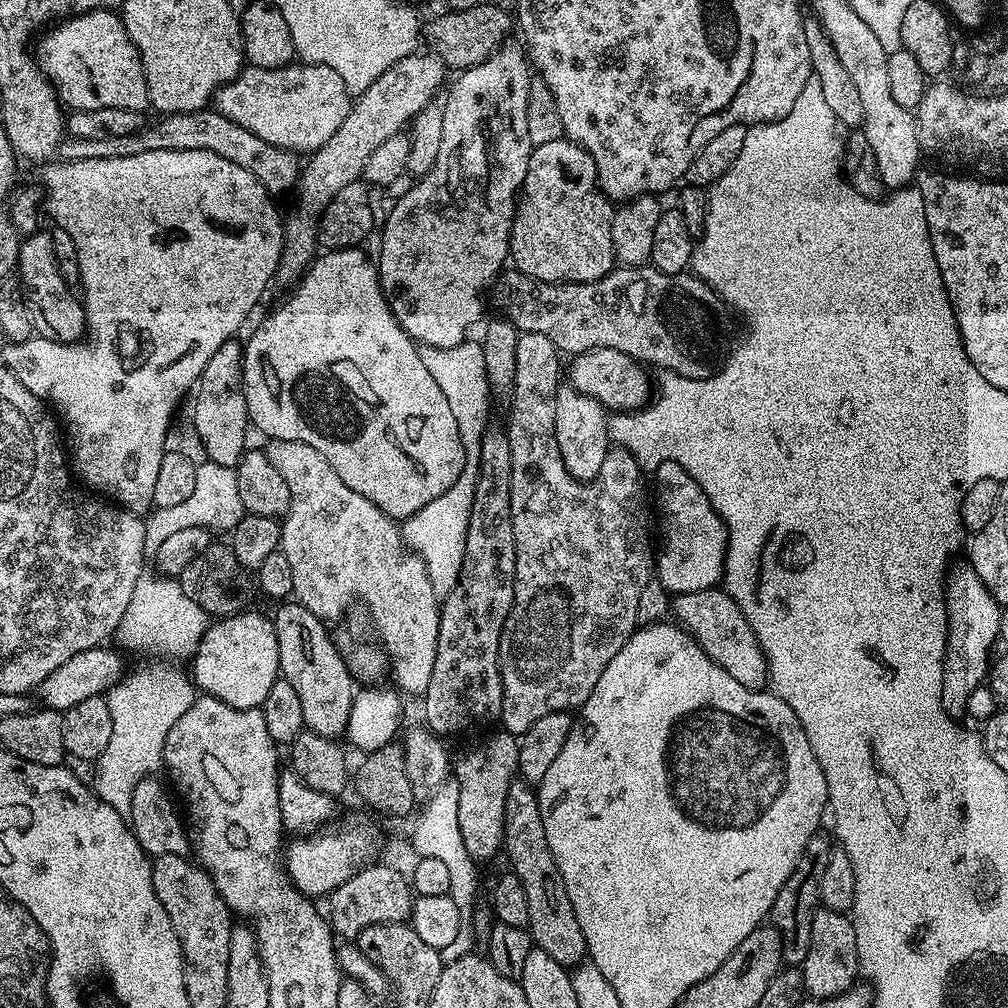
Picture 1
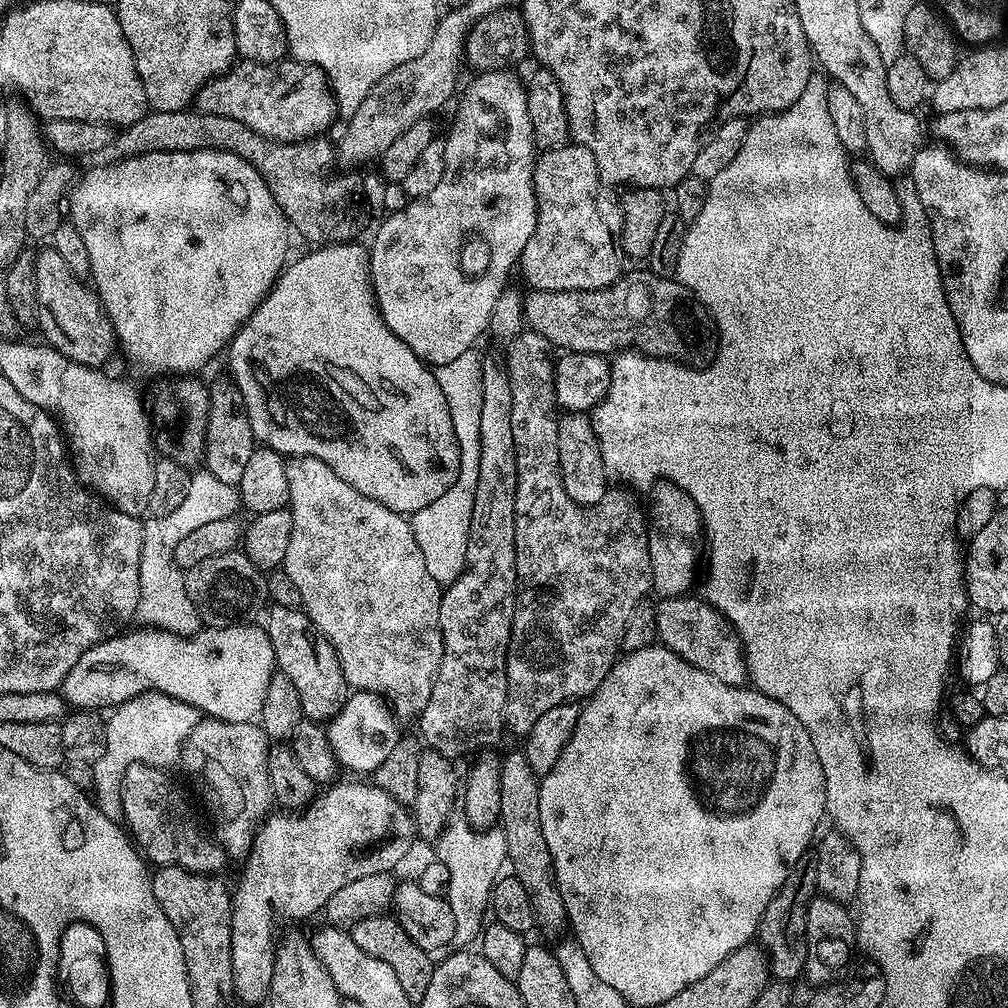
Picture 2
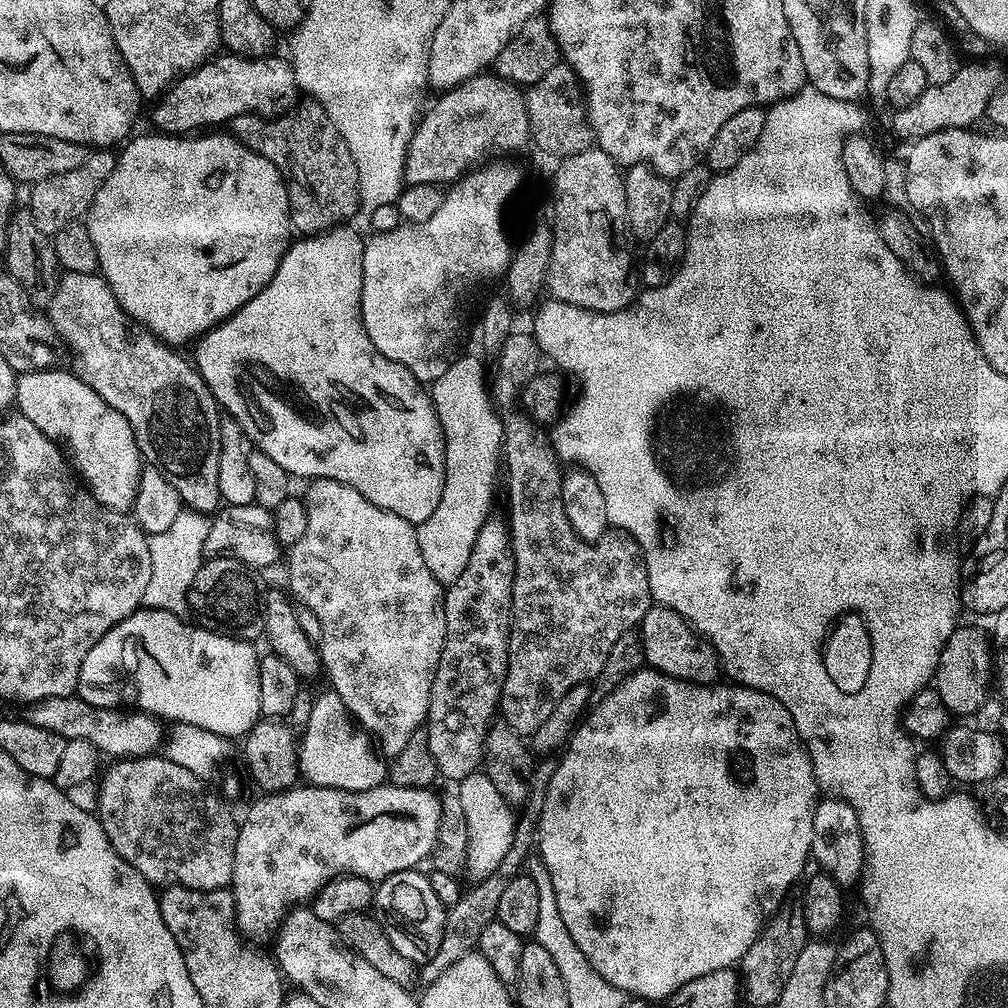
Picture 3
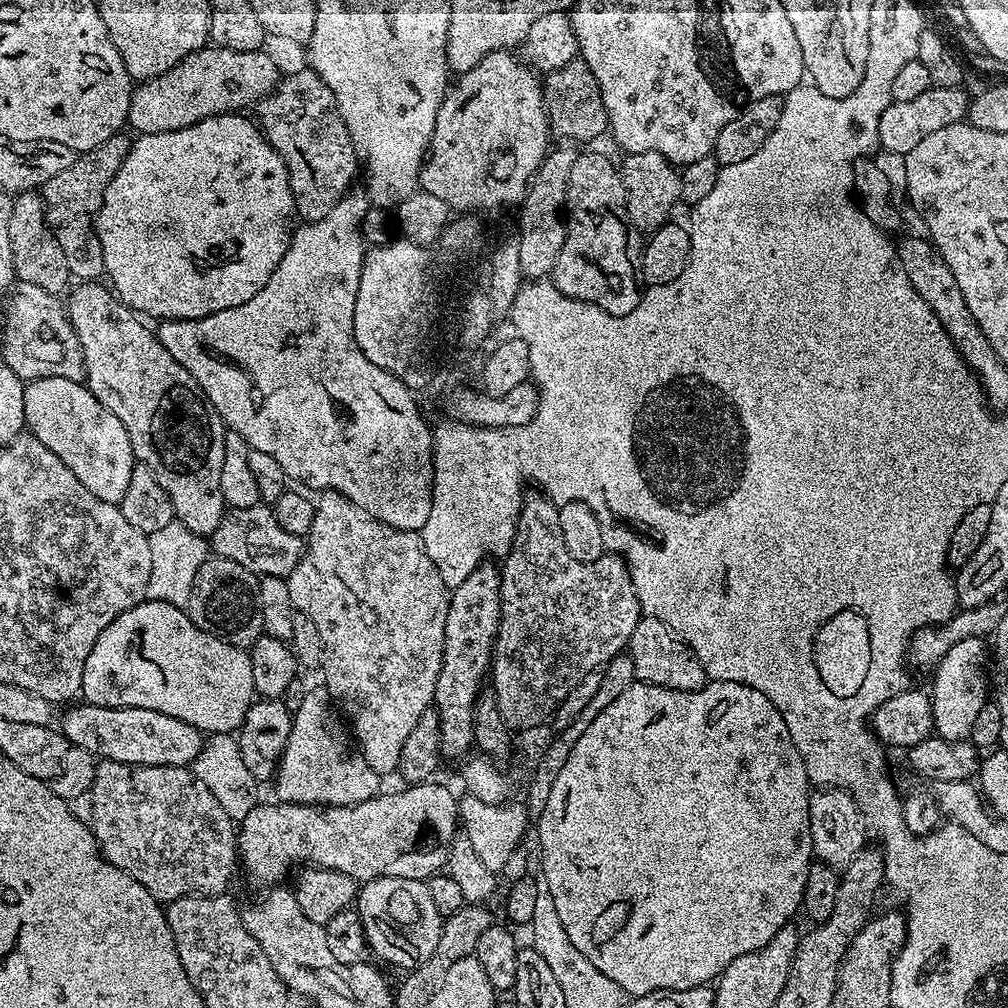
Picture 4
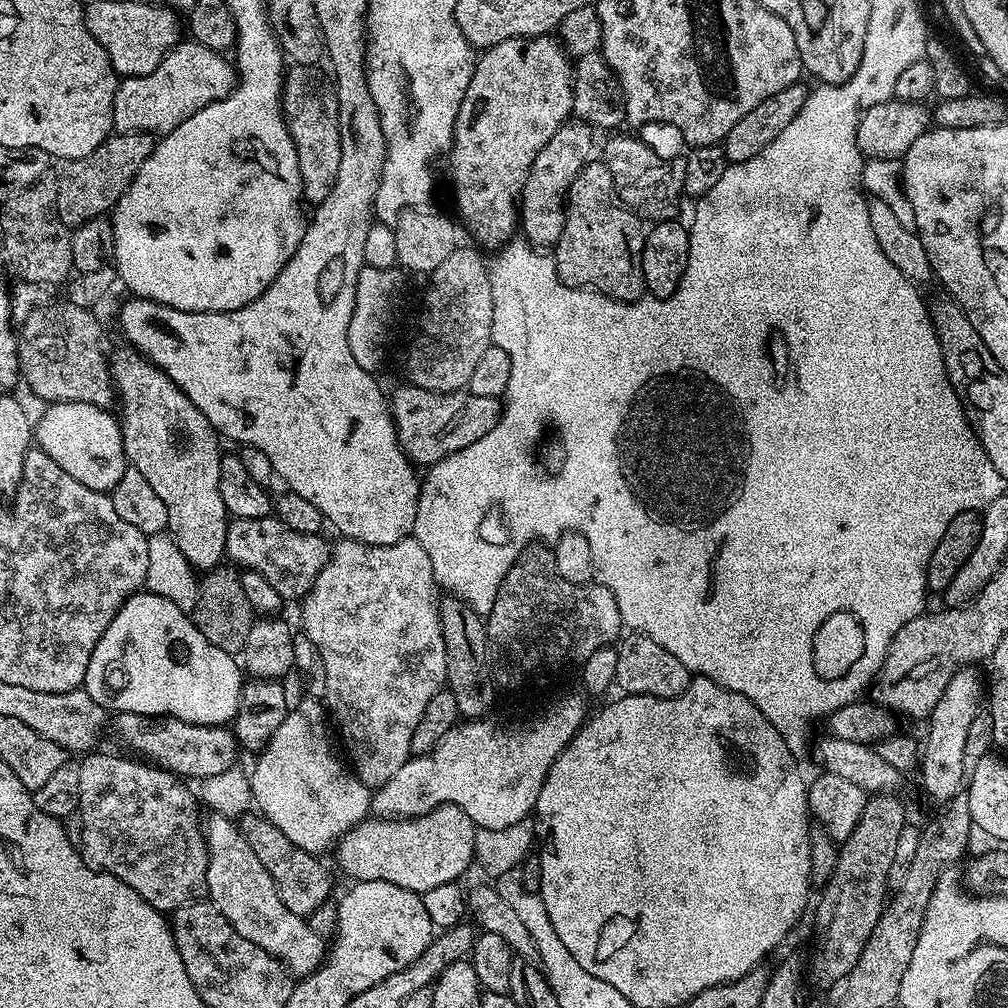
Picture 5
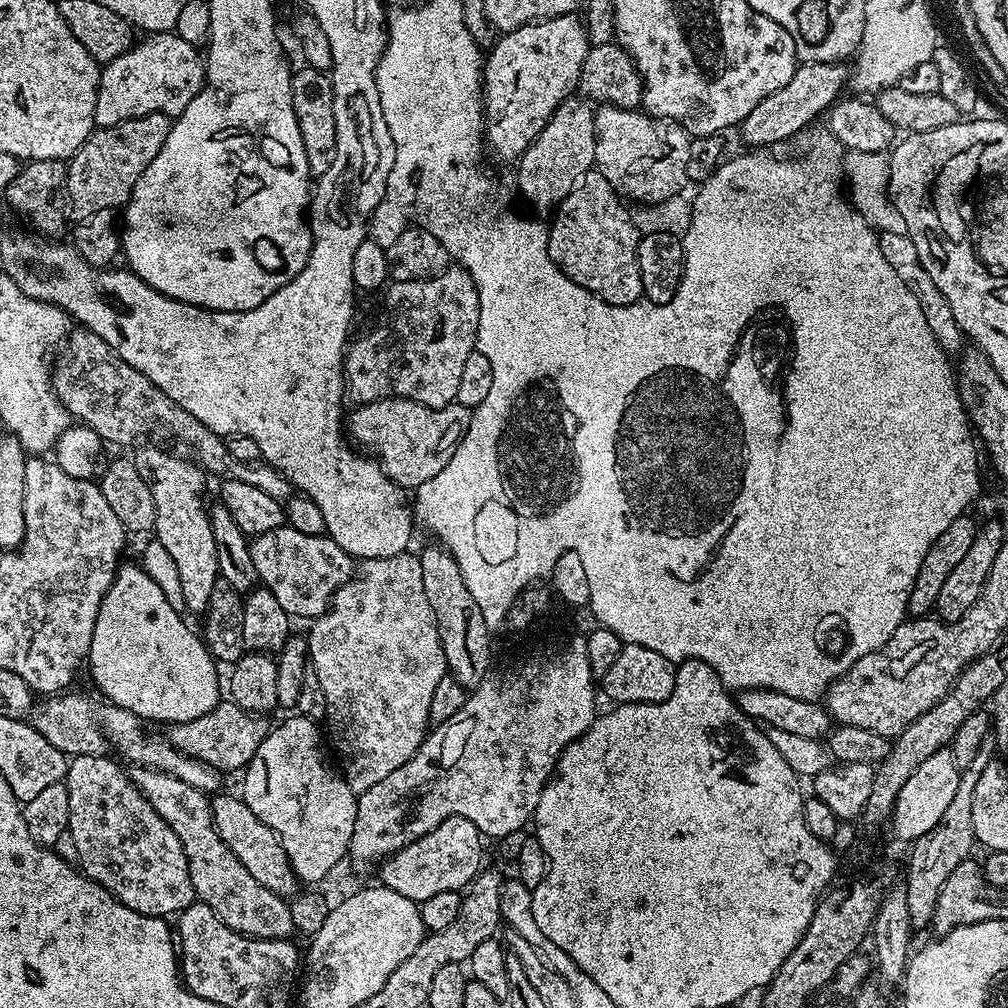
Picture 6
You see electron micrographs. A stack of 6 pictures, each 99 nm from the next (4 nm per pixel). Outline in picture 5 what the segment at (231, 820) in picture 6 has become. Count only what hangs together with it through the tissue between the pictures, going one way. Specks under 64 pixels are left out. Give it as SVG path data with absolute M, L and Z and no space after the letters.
M245 814L238 820L241 834L250 842L251 849L262 860L277 887L278 897L286 904L286 910L294 910L294 914L307 916L318 906L329 903L332 892L332 876L319 864L317 857L311 852L302 850L278 830L268 819L259 814Z

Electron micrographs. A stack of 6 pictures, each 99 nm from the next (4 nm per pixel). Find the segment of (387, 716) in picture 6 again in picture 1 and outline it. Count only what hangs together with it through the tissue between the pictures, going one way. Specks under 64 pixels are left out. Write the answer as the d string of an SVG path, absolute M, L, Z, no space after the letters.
M268 440L266 451L278 474L286 478L290 490L288 515L280 525L279 551L290 564L295 599L325 622L338 619L355 600L361 600L368 607L368 616L380 635L379 643L388 654L391 679L396 679L401 689L396 688L401 693L423 697L430 686L430 674L434 674L434 658L438 654L441 601L430 586L430 576L420 556L406 547L397 521L378 510L374 502L362 498L358 490L350 490L314 446L306 446L306 442Z

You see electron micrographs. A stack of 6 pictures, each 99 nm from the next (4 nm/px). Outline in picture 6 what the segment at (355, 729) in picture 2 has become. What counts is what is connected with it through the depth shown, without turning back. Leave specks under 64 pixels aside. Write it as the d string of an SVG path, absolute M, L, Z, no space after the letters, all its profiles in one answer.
M299 714L289 716L292 716L289 720L284 720L277 728L275 725L269 730L262 746L254 750L254 758L250 758L247 768L243 769L242 777L244 776L245 782L248 783L248 804L256 809L258 818L262 818L262 822L266 822L270 830L279 834L297 881L304 883L305 880L308 883L305 885L316 886L319 885L316 884L319 880L326 879L335 870L340 859L348 856L350 838L354 834L354 818L358 814L358 796L350 790L350 786L334 764L332 769L332 764L324 753L326 740L322 735L321 725Z

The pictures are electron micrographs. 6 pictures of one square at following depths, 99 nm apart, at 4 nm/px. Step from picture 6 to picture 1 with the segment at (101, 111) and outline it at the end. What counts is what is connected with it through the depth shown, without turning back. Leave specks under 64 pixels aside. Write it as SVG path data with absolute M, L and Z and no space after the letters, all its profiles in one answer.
M293 62L286 68L253 68L245 67L229 84L223 84L214 97L215 111L222 113L230 122L238 122L250 134L258 134L262 142L270 142L277 150L284 148L288 152L317 152L334 130L346 122L346 114L351 110L354 100L350 95L346 82L338 75L338 70L330 70L330 66Z

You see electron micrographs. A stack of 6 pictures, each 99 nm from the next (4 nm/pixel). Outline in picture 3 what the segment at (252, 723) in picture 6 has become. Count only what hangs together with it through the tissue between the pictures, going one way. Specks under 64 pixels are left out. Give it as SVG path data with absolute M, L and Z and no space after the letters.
M79 694L42 698L32 704L25 704L22 708L22 718L30 722L30 726L42 726L42 730L54 730L54 734L62 734L62 738L66 741L90 742L105 757L112 756L108 758L151 756L162 742L159 726L161 723L157 717L139 710L99 708L86 702Z

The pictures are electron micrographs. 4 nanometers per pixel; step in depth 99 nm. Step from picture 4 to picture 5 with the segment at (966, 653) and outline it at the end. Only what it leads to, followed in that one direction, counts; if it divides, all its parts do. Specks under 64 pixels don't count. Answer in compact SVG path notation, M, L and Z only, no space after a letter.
M975 667L960 668L954 678L950 678L950 686L946 686L946 694L934 706L928 728L928 741L922 744L922 763L918 773L924 779L924 788L932 800L948 802L961 791L966 780L966 730L970 722L982 711L986 700L986 684L980 681Z

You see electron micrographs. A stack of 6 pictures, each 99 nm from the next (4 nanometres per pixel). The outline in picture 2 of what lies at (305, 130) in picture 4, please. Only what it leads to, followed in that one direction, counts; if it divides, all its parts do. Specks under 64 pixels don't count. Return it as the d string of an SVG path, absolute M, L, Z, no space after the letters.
M195 110L183 112L147 111L138 122L119 129L110 146L94 150L82 158L85 169L105 168L118 160L129 160L155 152L193 152L194 150L222 150L238 154L250 162L270 186L270 194L286 214L291 231L296 232L308 246L347 244L355 241L368 220L364 209L364 184L352 172L336 172L338 148L324 136L309 140L267 140L250 130L246 122L222 118L222 114L206 114Z

